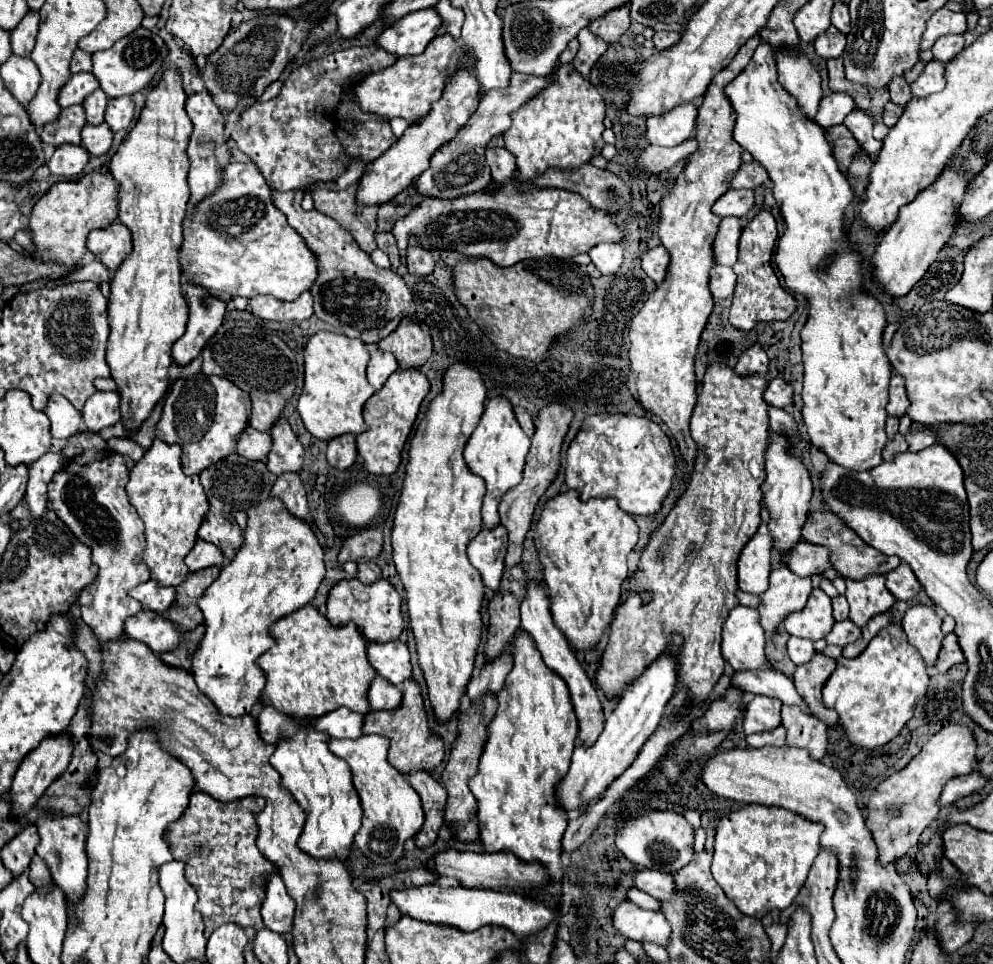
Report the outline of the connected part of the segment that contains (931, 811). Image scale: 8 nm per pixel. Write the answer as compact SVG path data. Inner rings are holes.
M948 725L942 731L938 731L924 747L922 751L902 769L892 773L888 779L884 779L874 797L868 805L868 825L874 835L874 841L878 845L880 861L890 863L900 859L910 847L914 847L920 839L920 833L930 825L932 819L938 815L936 801L940 797L940 791L948 779L954 779L956 775L968 775L974 771L976 763L976 737L974 731L966 725ZM890 803L902 803L902 813L892 815L888 813Z

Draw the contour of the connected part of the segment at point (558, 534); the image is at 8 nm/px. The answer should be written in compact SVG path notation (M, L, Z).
M564 491L552 497L536 525L536 547L540 551L540 561L544 567L544 583L550 595L550 613L556 627L564 633L574 651L584 651L596 647L614 615L614 607L620 601L624 581L628 577L628 555L638 541L638 525L624 513L616 499L590 499L580 501L576 491Z

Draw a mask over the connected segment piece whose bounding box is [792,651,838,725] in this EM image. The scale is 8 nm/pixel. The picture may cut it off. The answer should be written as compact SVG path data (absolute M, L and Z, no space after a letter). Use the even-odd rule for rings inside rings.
M818 651L812 661L796 667L796 673L794 673L794 685L798 689L798 693L806 699L808 707L812 709L812 713L826 721L826 725L836 725L838 723L838 715L834 711L828 711L824 705L822 705L822 685L828 681L828 677L832 675L832 671L836 669L836 661L826 657L822 651Z

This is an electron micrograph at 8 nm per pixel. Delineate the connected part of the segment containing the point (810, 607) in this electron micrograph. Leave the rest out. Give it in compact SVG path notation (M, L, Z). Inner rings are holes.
M812 589L812 595L804 609L792 613L784 619L784 629L790 635L804 639L824 639L834 625L832 617L832 599L822 589Z

